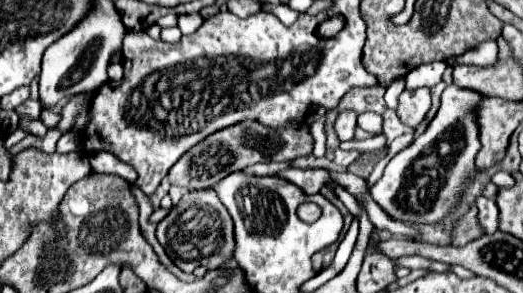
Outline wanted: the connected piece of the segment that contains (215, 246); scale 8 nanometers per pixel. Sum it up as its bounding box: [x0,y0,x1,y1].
[157,191,235,271]

